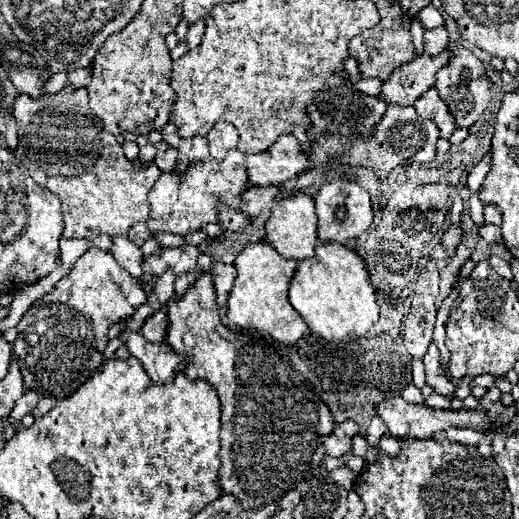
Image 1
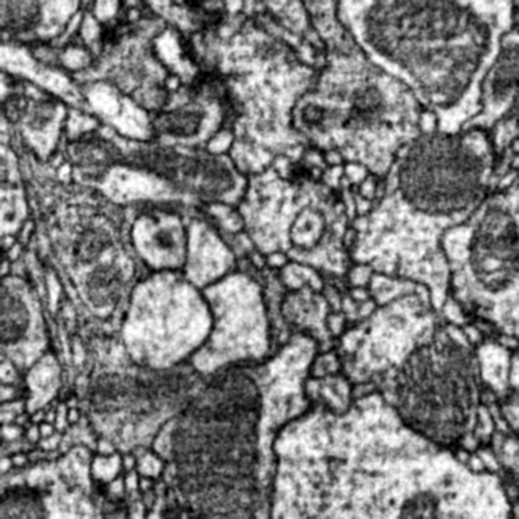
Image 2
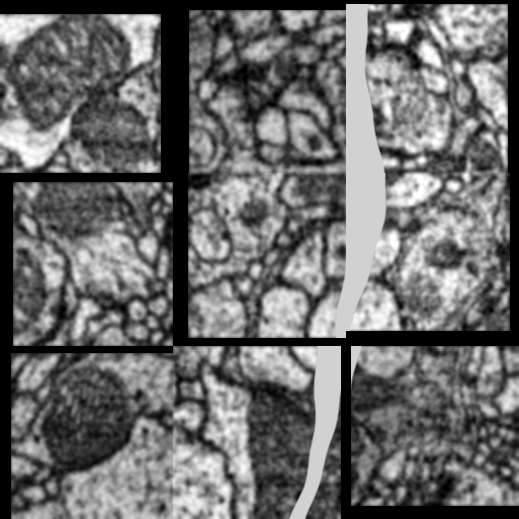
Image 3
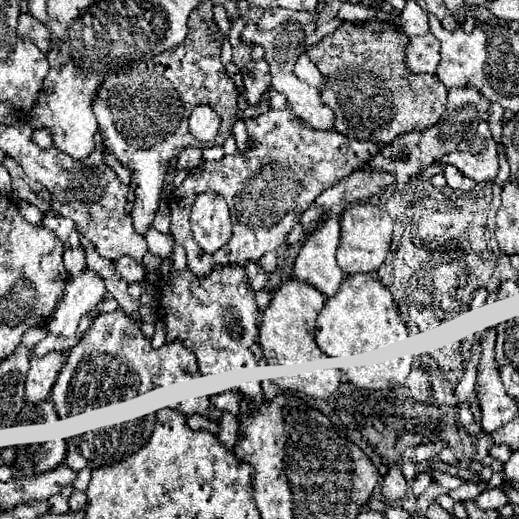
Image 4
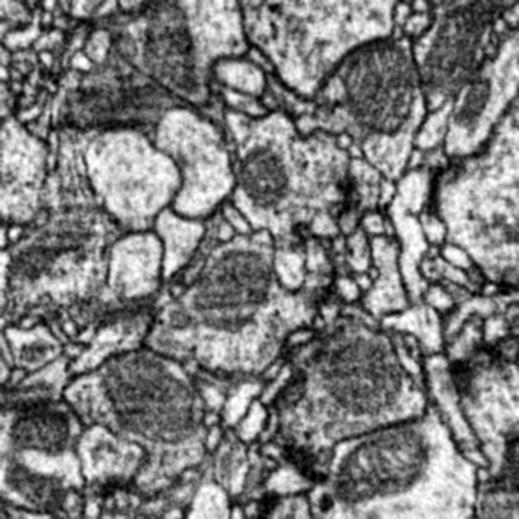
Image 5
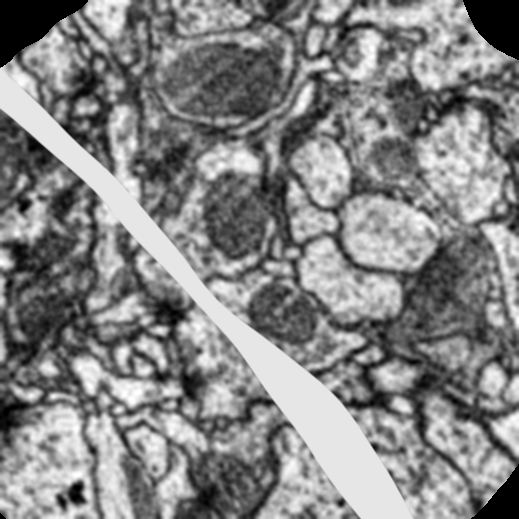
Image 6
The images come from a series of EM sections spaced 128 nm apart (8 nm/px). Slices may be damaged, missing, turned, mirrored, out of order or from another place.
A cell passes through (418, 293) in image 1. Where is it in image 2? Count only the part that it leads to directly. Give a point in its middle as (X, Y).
(78, 353)

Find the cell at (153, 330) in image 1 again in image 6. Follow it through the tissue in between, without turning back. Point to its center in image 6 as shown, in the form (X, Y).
(374, 354)

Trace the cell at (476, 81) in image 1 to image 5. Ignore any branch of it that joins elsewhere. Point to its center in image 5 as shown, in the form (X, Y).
(31, 348)

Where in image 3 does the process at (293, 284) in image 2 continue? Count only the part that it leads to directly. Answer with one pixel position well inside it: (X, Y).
(244, 283)

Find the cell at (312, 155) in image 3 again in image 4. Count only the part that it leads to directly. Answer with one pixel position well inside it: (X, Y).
(282, 46)

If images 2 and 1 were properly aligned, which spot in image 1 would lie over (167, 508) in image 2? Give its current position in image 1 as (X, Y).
(325, 484)

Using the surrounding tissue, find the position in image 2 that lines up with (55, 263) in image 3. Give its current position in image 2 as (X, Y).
(463, 237)

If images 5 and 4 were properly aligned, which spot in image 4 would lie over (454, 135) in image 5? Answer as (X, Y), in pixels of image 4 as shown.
(38, 346)

